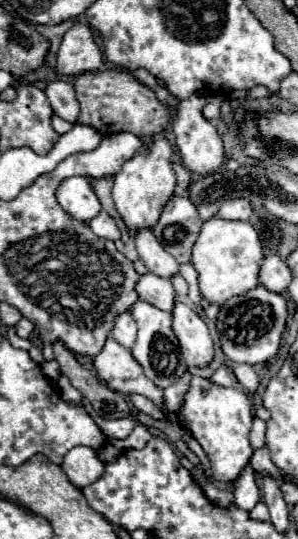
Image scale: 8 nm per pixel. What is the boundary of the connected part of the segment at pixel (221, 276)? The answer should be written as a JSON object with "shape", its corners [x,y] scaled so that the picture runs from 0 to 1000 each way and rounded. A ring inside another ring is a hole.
{"shape":[[[708,403],[681,414],[648,455],[648,495],[668,506],[668,536],[688,558],[748,566],[762,555],[822,547],[869,529],[869,495],[883,488],[883,455],[862,429],[829,410],[762,410]]]}

